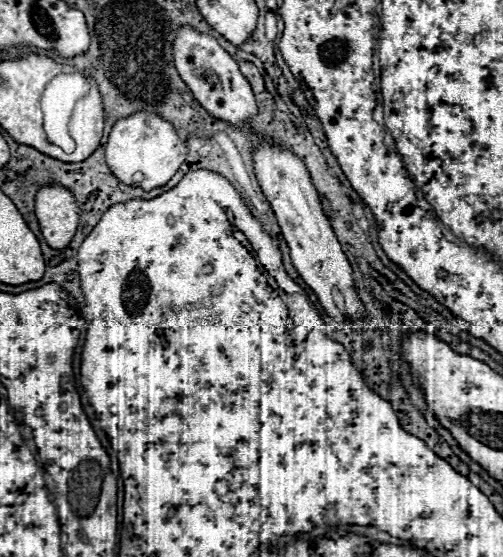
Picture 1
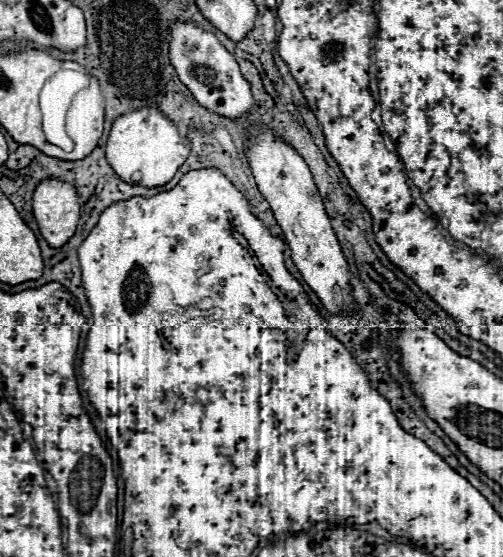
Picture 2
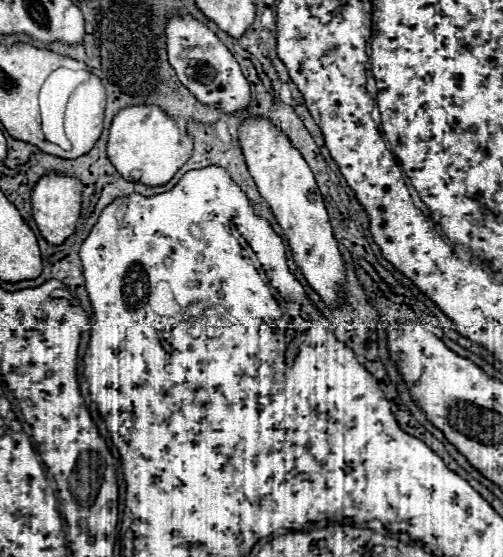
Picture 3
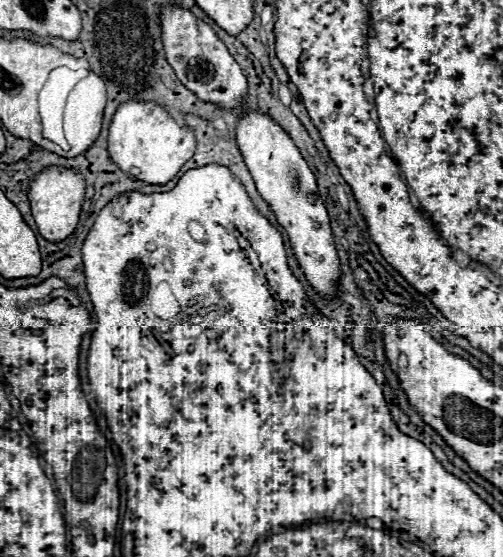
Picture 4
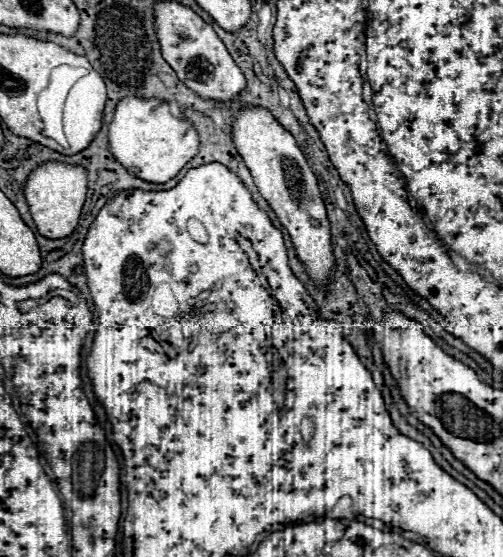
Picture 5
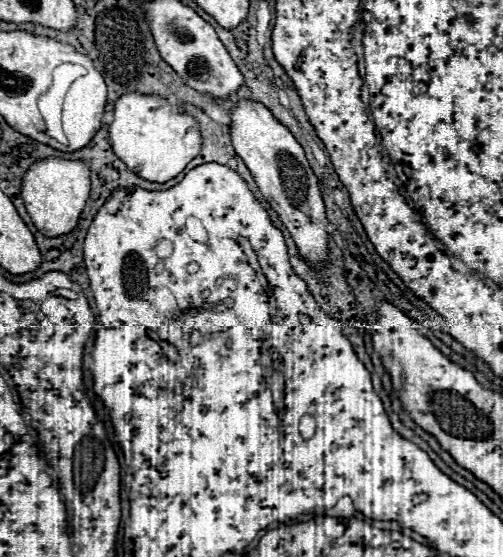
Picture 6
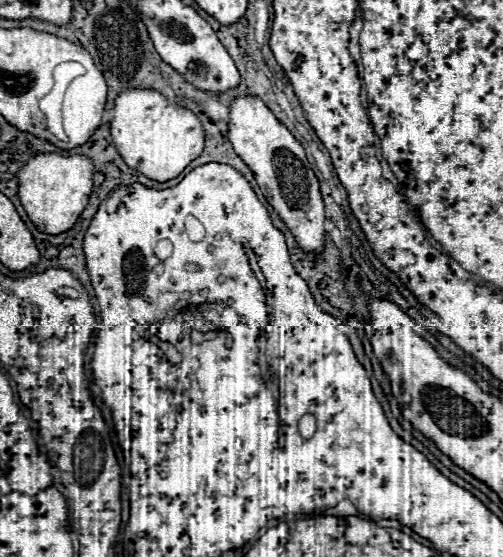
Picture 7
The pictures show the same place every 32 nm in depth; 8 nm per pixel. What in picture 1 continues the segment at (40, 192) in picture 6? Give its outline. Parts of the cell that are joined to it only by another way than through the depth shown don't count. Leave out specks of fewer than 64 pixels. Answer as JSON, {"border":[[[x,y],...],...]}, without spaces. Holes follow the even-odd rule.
{"border":[[[44,186],[36,196],[36,218],[50,248],[62,250],[70,244],[78,228],[78,206],[70,190]]]}

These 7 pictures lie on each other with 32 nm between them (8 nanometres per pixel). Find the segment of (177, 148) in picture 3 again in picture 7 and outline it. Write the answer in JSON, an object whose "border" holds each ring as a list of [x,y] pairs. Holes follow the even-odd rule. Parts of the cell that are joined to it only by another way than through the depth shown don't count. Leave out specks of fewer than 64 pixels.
{"border":[[[126,90],[116,98],[110,134],[122,160],[156,182],[176,178],[204,150],[200,120],[190,110],[170,104],[166,96],[150,90]]]}

